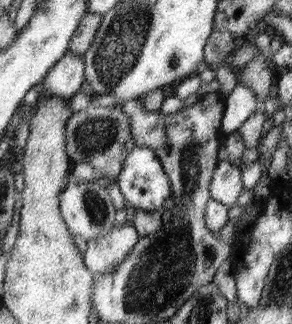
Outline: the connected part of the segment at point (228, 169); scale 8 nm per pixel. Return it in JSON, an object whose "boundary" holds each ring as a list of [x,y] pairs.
{"boundary":[[[220,160],[210,183],[210,196],[214,201],[231,208],[243,191],[241,167],[229,160]]]}

